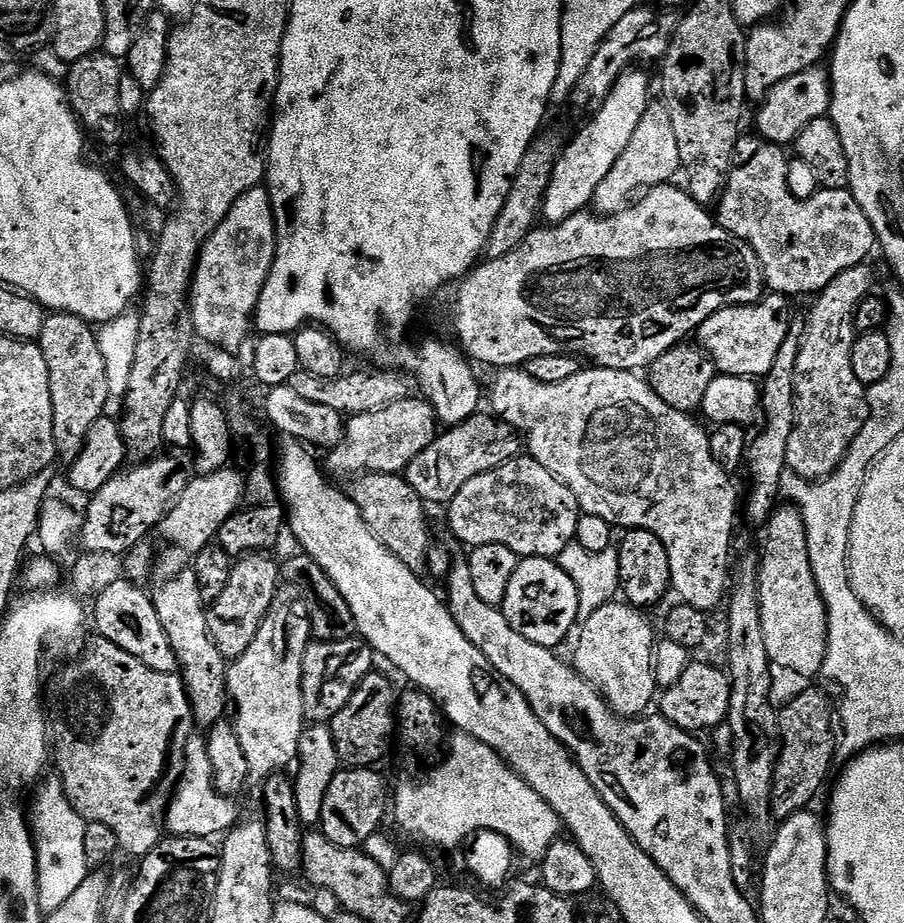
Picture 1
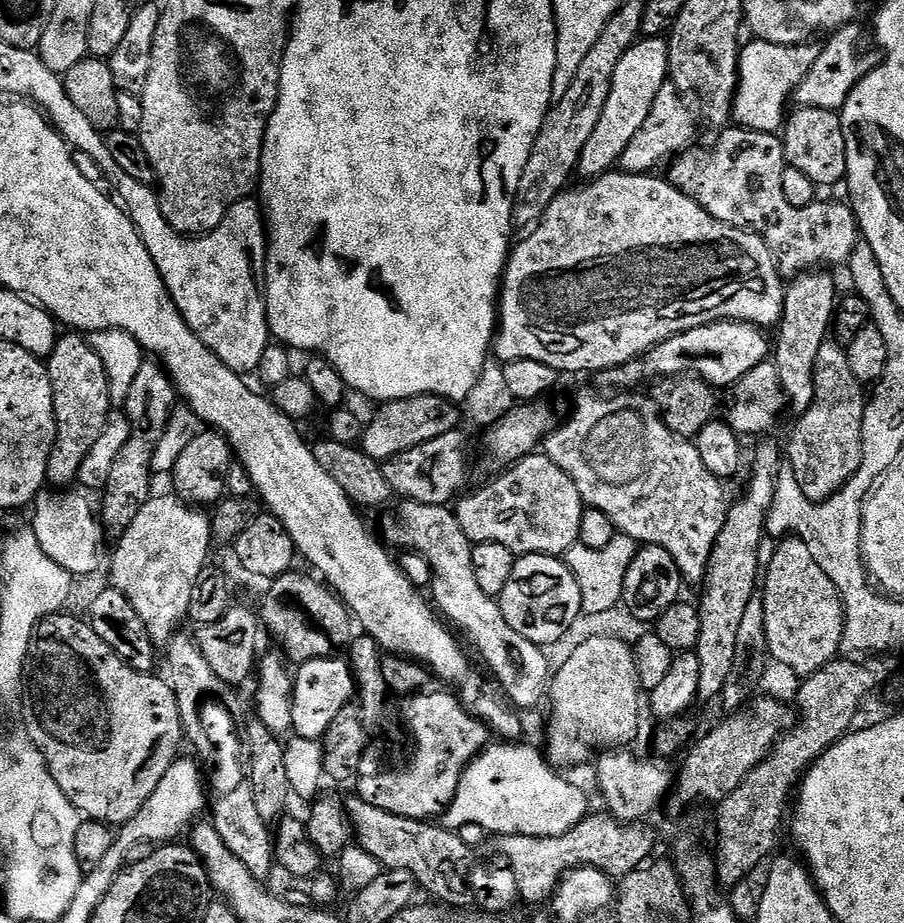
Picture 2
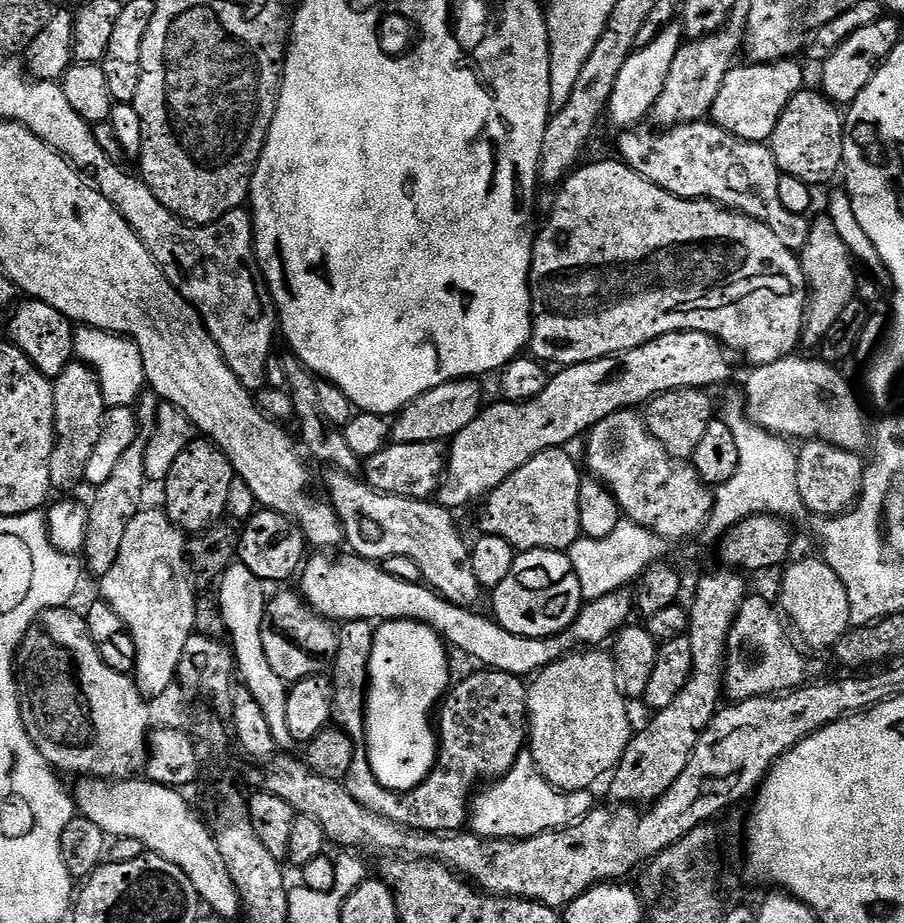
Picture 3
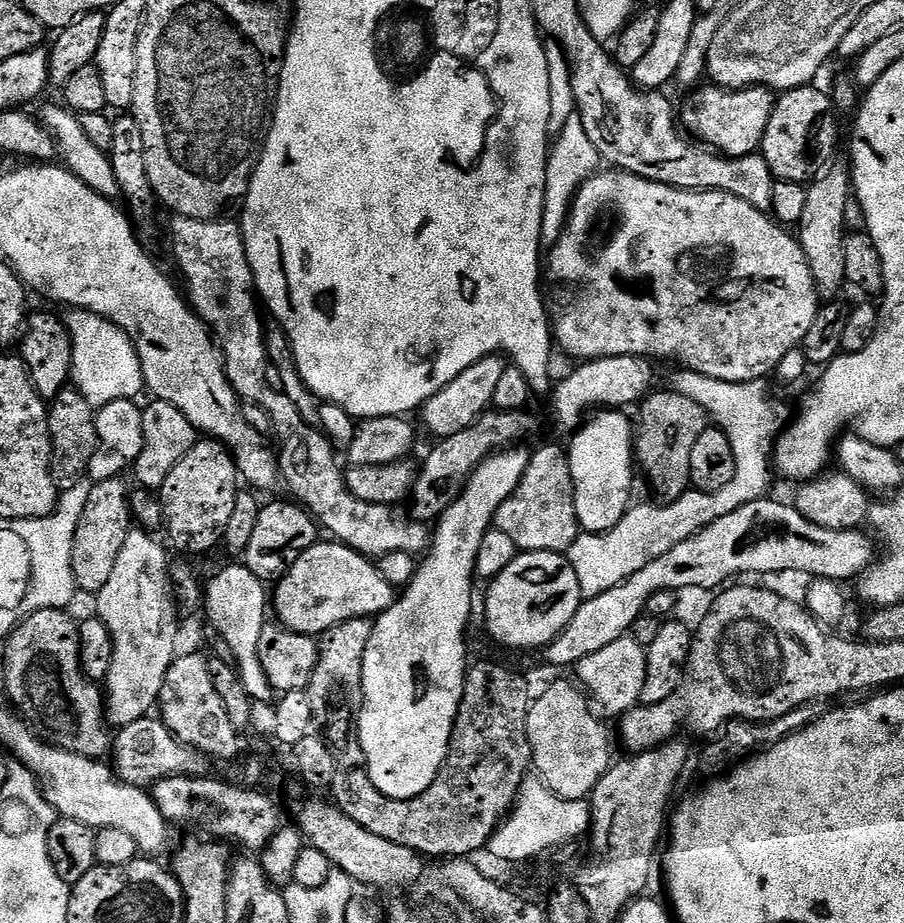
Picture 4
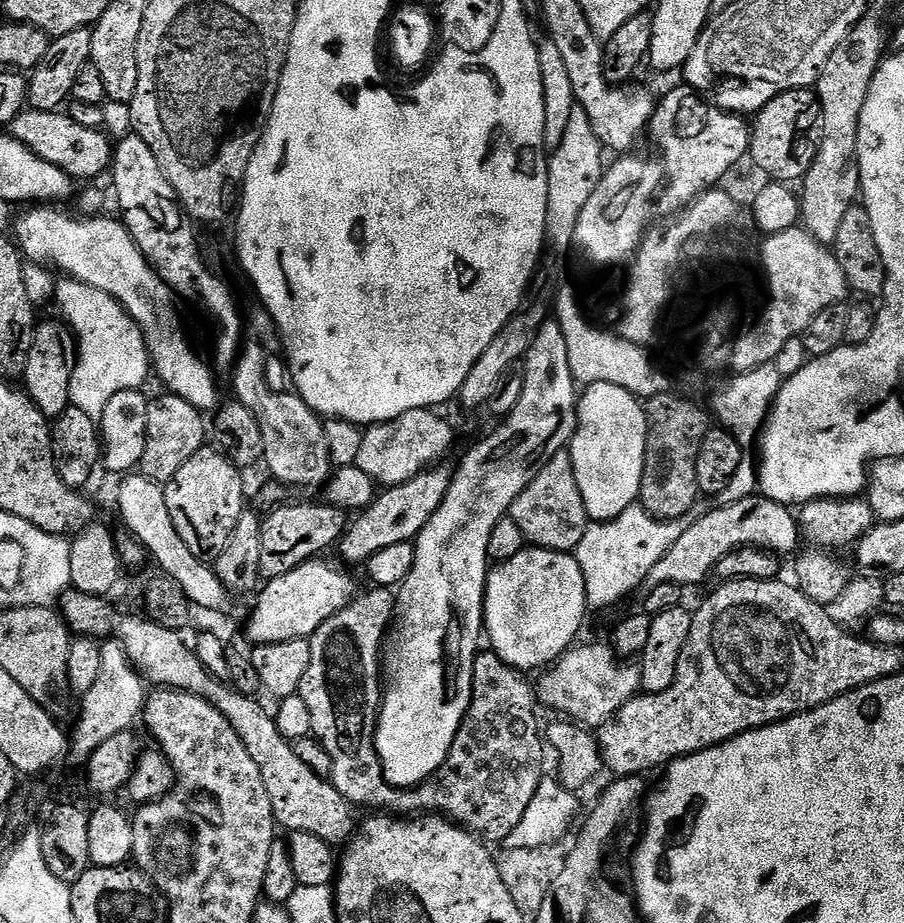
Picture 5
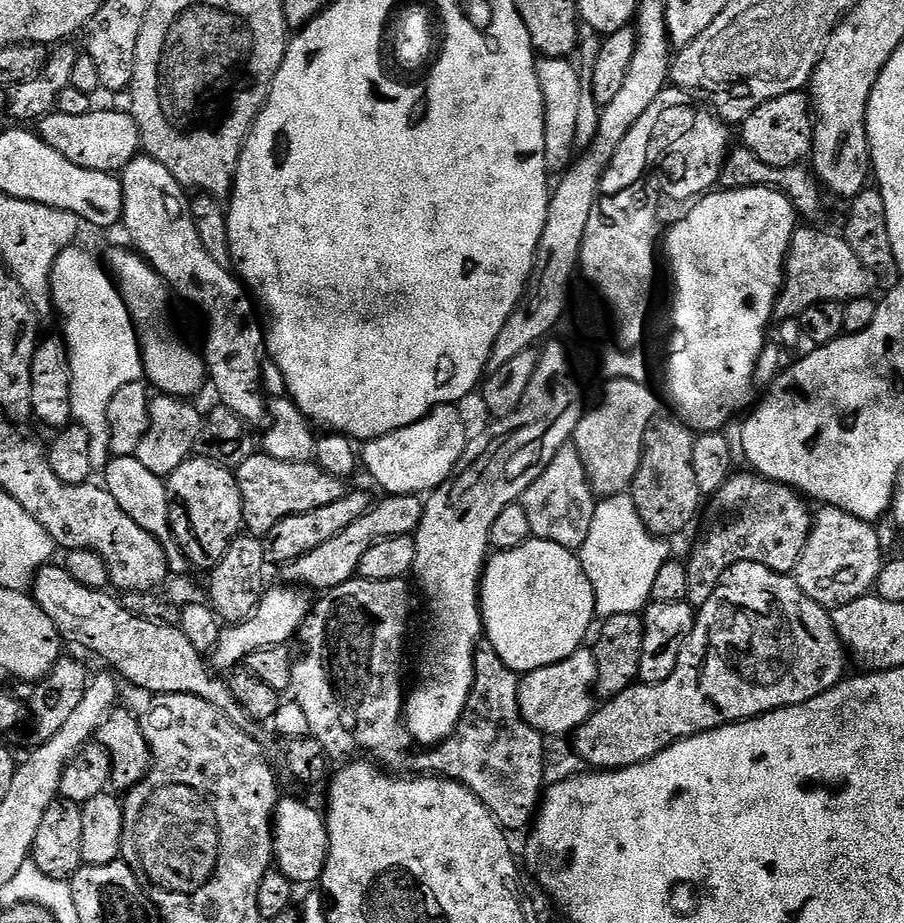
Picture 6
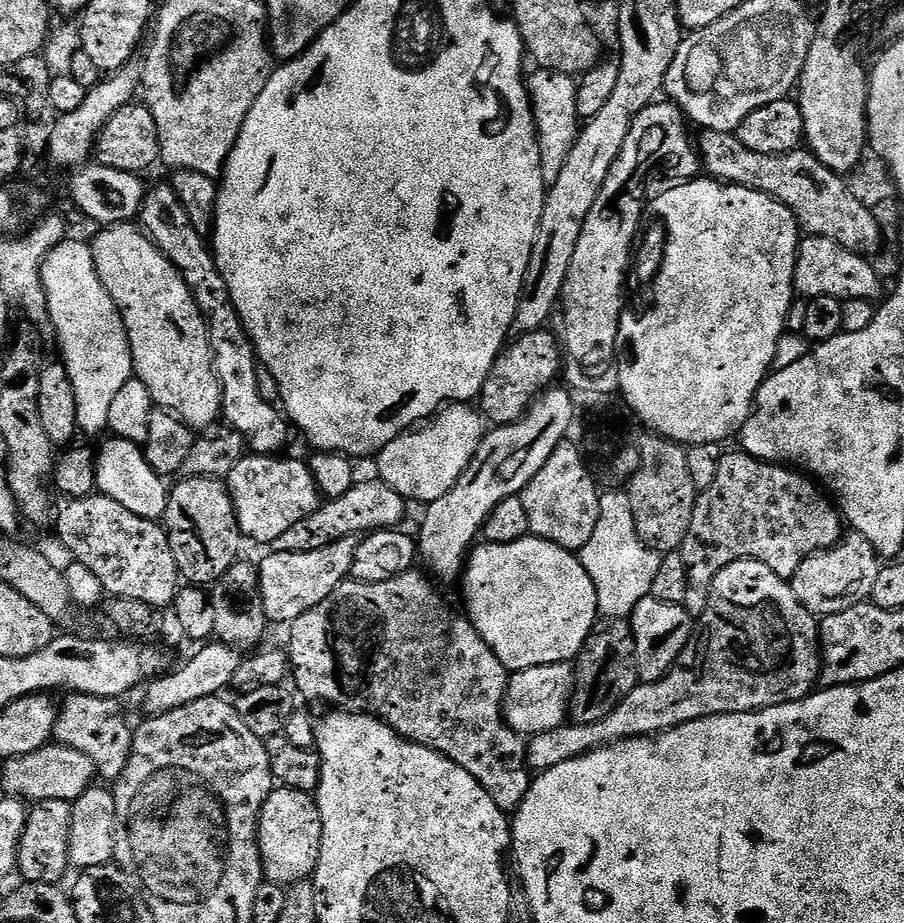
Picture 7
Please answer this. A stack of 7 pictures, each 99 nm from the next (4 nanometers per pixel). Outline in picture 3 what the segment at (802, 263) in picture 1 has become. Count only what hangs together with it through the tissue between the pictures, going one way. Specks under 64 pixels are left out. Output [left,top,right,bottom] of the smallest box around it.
[619,119,809,250]

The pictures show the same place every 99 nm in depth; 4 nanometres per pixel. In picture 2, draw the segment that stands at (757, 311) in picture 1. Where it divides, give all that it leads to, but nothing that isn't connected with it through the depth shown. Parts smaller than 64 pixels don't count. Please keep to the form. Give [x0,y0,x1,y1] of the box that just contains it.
[594,320,770,390]

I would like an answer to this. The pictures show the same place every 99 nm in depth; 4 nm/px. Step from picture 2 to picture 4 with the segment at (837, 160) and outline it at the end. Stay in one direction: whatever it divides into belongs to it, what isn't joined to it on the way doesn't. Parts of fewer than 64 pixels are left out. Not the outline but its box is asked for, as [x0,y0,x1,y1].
[762,86,840,185]

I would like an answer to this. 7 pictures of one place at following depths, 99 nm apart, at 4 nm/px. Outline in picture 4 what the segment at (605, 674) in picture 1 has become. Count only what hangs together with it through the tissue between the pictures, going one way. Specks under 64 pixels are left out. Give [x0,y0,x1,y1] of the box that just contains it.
[528,679,614,800]

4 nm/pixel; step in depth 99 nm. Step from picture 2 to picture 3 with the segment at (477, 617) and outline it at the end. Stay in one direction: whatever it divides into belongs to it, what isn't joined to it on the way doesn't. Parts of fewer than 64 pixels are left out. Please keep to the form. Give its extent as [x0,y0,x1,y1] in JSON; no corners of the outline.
[324,470,482,609]

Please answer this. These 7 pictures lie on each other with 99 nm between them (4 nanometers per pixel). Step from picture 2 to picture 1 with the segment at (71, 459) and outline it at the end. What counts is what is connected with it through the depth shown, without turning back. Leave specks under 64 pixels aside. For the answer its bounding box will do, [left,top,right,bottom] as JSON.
[38,312,110,466]

